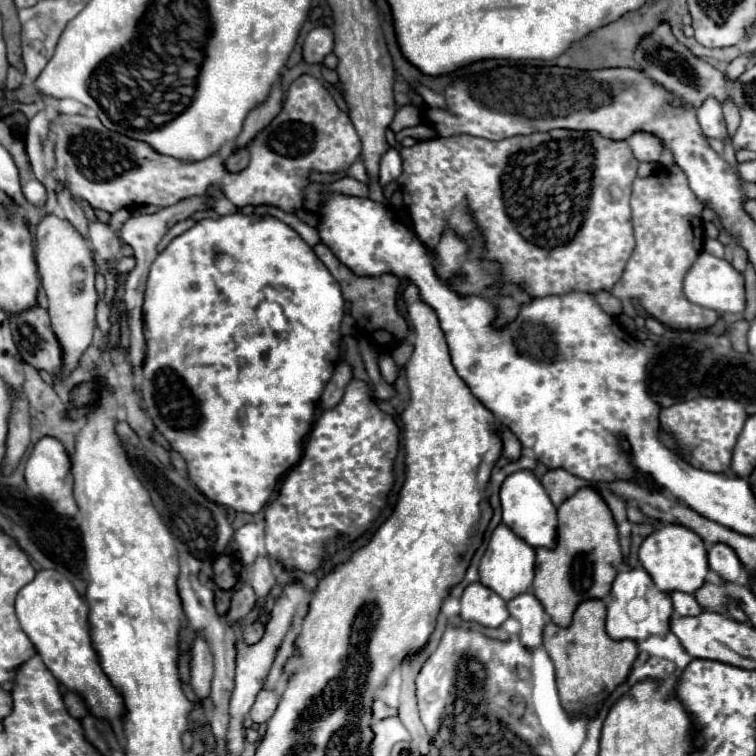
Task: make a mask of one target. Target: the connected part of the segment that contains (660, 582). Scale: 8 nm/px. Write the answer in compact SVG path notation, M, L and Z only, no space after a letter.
M665 524L651 536L647 536L639 548L639 562L649 572L657 588L663 592L679 590L693 594L705 584L705 576L709 572L705 542L701 542L701 538L693 534L693 530L677 524Z

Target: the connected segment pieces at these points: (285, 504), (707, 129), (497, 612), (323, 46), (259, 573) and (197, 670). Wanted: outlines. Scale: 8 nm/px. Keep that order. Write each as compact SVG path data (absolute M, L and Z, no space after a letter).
M351 380L343 400L315 422L301 462L285 476L279 496L265 508L265 548L287 570L317 572L325 558L363 536L393 490L399 426L381 412L363 380Z
M707 98L697 108L697 120L707 138L717 138L717 140L727 138L727 124L723 118L721 102L717 102L717 98Z
M473 582L461 596L461 618L479 622L481 626L497 628L509 618L507 602L481 582Z
M325 26L315 28L315 32L309 32L303 42L303 60L307 64L321 64L331 50L333 50L333 32Z
M259 558L253 568L249 570L249 580L251 580L251 588L255 590L257 598L267 598L271 588L275 586L275 576L273 576L273 568L269 558Z
M197 634L193 642L193 660L191 660L191 688L199 698L209 696L211 680L213 680L213 654L205 638Z

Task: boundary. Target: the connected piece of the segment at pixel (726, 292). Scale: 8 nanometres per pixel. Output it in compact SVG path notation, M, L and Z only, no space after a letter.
M705 250L697 256L693 266L685 274L683 288L685 288L685 296L693 304L699 304L703 308L709 308L709 310L715 310L715 312L733 312L733 314L737 314L737 312L741 314L745 310L743 276L727 260L721 260L721 258L709 254Z

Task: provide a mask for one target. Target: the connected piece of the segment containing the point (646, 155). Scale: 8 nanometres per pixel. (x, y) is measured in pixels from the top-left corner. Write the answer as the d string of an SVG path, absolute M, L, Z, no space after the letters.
M635 132L627 144L631 146L635 158L639 162L649 162L649 164L657 164L659 162L659 156L661 156L661 142L657 136L653 134L647 134L647 132Z

